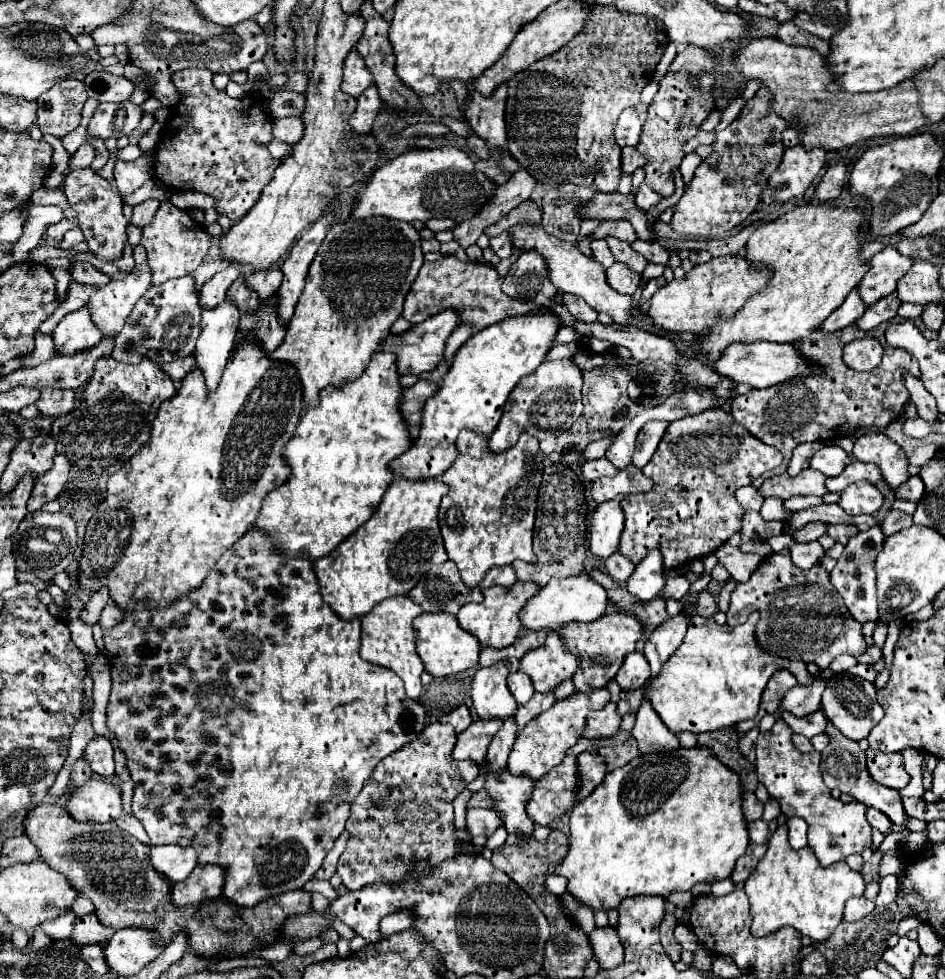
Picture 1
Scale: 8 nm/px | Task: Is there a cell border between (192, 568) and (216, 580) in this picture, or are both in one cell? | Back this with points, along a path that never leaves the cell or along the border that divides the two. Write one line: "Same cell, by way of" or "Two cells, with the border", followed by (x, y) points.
Two cells, with the border (175, 604), (179, 599), (187, 596), (188, 592), (195, 591), (195, 589), (201, 587), (206, 576), (213, 569), (214, 564), (234, 545)

